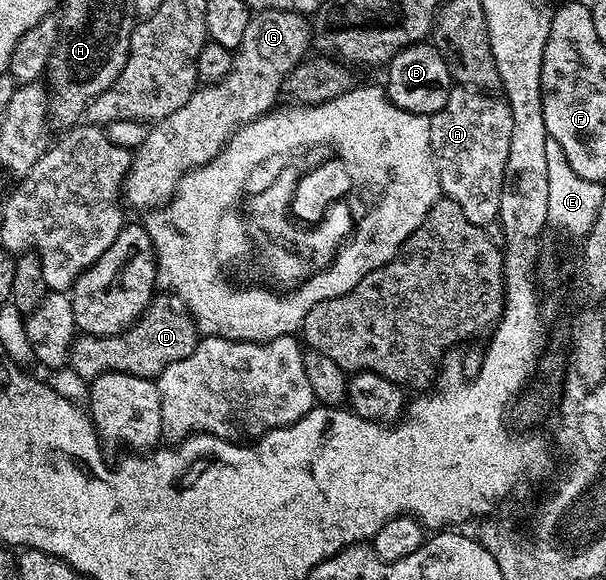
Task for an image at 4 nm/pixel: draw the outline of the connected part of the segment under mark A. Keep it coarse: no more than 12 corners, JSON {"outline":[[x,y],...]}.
{"outline":[[453,87],[430,116],[440,191],[481,226],[500,215],[507,100]]}

